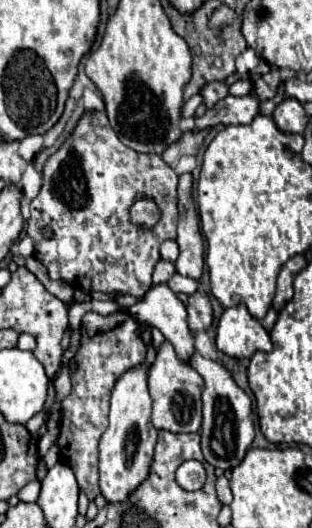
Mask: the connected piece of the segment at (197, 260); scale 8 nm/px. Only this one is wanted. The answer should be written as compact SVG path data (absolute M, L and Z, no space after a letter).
M182 173L180 175L180 183L178 183L178 247L180 247L180 257L176 259L176 271L180 275L192 277L192 279L200 279L202 271L204 271L204 239L200 233L200 217L196 211L196 203L192 199L192 173Z

